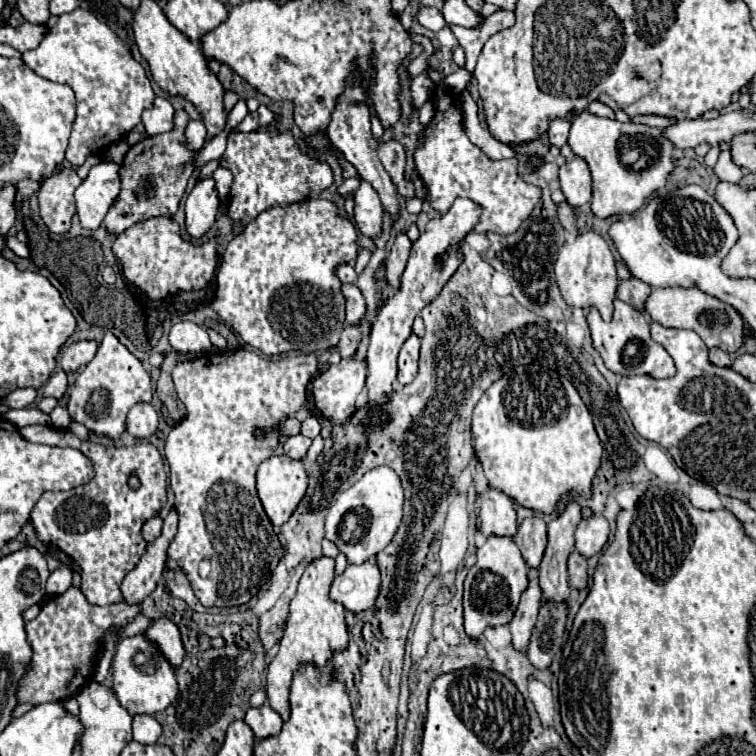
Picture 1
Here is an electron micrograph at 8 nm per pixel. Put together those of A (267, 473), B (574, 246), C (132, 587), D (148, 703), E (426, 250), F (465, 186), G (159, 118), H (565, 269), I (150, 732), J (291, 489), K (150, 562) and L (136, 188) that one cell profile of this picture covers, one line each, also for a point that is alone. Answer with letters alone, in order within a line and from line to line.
A J
B H
C K
D
E
F
G
I
L

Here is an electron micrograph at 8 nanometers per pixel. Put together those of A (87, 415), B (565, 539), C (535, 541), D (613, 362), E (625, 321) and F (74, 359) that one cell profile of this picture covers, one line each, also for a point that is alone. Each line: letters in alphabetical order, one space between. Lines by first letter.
A
B
C
D E
F

